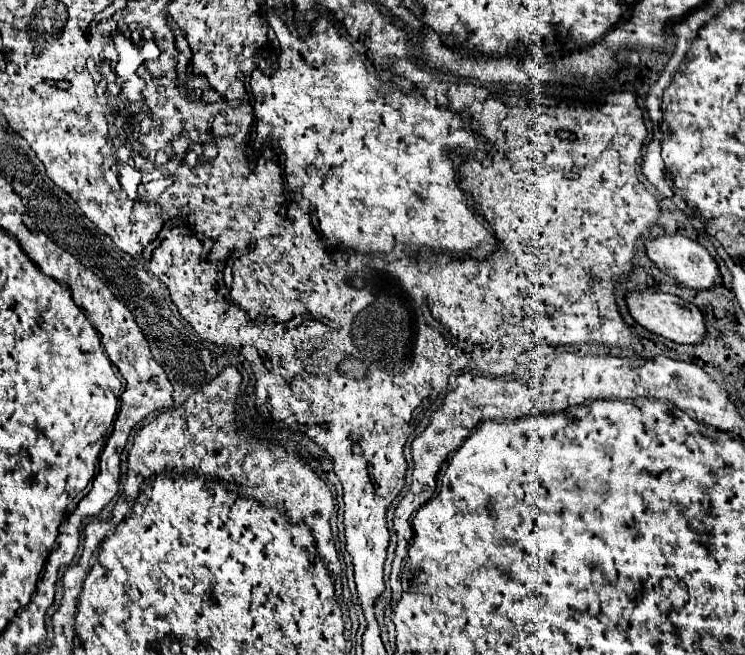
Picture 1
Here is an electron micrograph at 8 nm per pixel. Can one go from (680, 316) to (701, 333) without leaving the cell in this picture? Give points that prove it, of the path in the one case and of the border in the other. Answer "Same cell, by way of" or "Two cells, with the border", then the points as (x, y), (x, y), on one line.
Same cell, by way of (689, 323)

